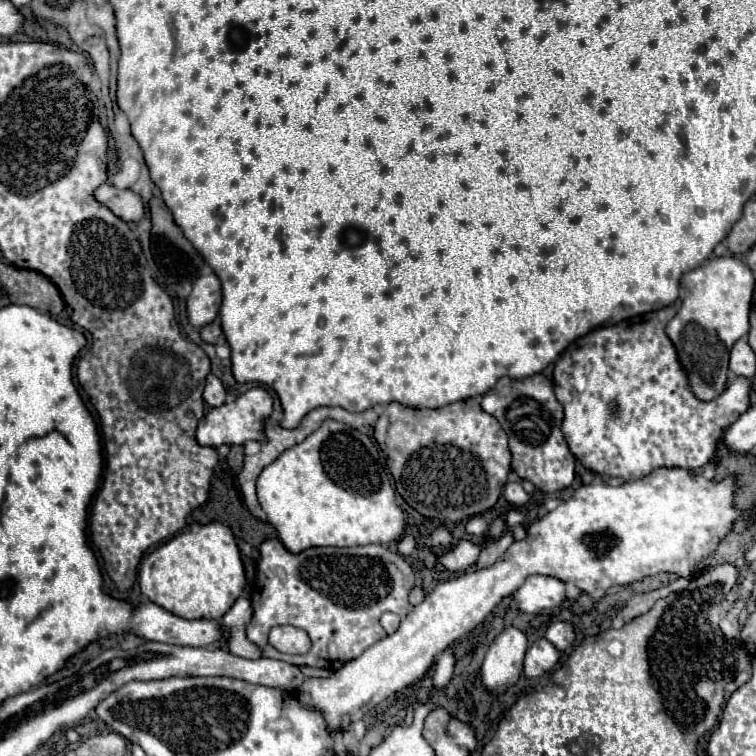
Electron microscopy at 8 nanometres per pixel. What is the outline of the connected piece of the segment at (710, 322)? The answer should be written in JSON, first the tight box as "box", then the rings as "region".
{"box":[666,256,754,402],"region":[[[736,256],[712,258],[708,264],[686,272],[680,278],[686,292],[682,308],[668,322],[666,334],[672,340],[680,364],[688,374],[690,390],[702,402],[716,400],[728,384],[728,358],[736,340],[748,334],[748,312],[754,290],[752,270]]]}

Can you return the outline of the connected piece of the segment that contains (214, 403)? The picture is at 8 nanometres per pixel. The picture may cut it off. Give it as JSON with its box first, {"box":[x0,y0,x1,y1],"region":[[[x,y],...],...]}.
{"box":[204,374,226,408],"region":[[[210,374],[210,376],[206,378],[204,400],[206,400],[206,404],[212,406],[212,408],[218,408],[218,406],[222,406],[222,404],[226,402],[226,390],[224,390],[222,382],[220,382],[214,374]]]}

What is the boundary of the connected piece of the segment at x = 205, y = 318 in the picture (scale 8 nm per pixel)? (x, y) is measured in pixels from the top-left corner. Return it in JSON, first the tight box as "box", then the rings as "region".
{"box":[188,274,222,326],"region":[[[216,274],[200,276],[194,282],[192,294],[188,296],[188,320],[192,326],[206,326],[210,324],[222,306],[222,288]]]}

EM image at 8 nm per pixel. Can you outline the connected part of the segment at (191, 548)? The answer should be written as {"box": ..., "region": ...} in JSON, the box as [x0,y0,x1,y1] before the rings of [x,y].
{"box":[138,522,246,620],"region":[[[210,522],[192,524],[150,552],[140,564],[138,582],[150,602],[180,618],[220,620],[244,590],[246,576],[232,530],[220,522]]]}

